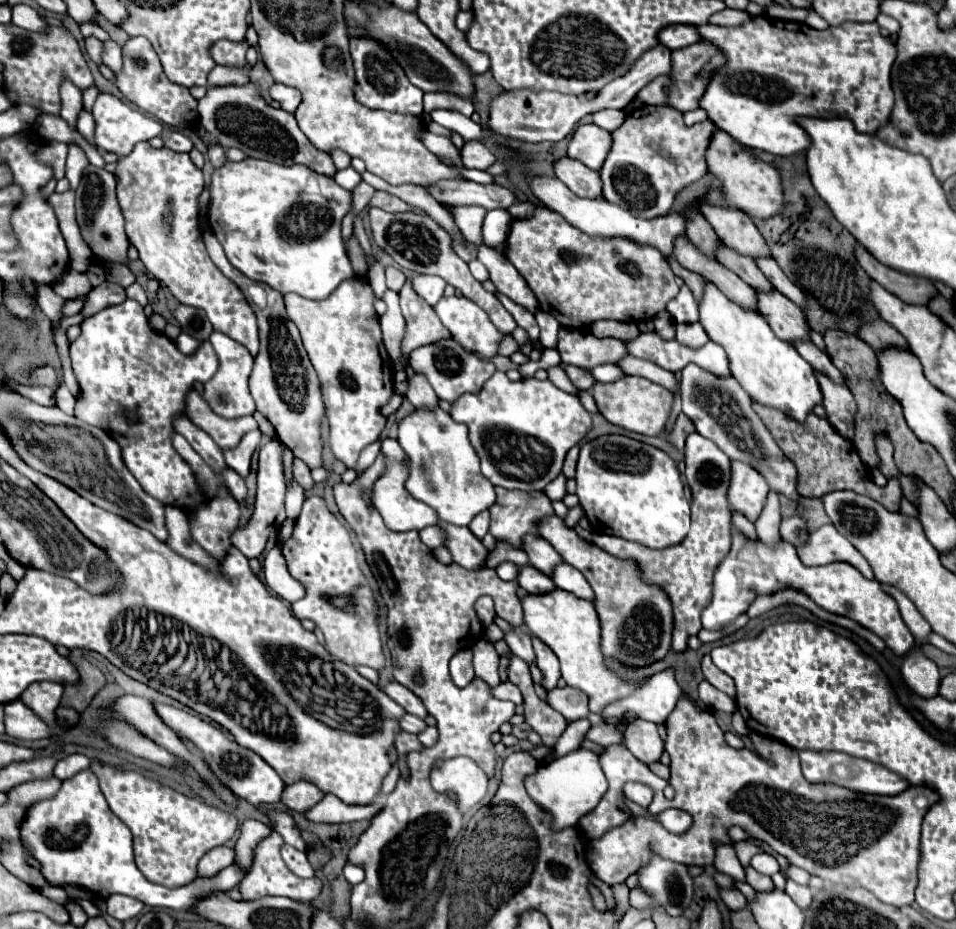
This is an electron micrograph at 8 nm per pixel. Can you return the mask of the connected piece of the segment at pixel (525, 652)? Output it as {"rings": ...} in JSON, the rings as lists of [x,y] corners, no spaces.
{"rings":[[[516,627],[516,629],[512,629],[510,633],[504,635],[504,641],[508,643],[510,651],[514,655],[518,655],[520,659],[524,659],[528,665],[536,663],[534,661],[534,649],[532,649],[532,643],[530,643],[530,635],[526,631],[522,631],[520,627]]]}

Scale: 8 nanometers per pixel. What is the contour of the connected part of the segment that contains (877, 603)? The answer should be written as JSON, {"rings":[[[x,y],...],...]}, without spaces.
{"rings":[[[734,531],[732,535],[732,549],[728,557],[718,565],[714,573],[712,603],[702,611],[702,627],[718,631],[734,623],[736,617],[750,607],[756,595],[774,593],[782,587],[802,589],[826,611],[858,621],[866,629],[880,635],[896,655],[904,655],[914,645],[914,637],[900,617],[896,599],[882,589],[882,583],[878,579],[866,579],[862,577],[862,573],[858,573],[858,569],[842,561],[824,567],[804,567],[790,543],[780,541],[776,549],[770,549],[760,541],[756,543],[746,539],[738,531]]]}

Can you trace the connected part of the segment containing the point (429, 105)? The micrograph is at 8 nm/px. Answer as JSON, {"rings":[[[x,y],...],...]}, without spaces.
{"rings":[[[424,93],[424,113],[430,115],[436,109],[450,109],[450,111],[458,111],[466,117],[470,117],[474,113],[474,105],[468,99],[450,95],[450,93]]]}

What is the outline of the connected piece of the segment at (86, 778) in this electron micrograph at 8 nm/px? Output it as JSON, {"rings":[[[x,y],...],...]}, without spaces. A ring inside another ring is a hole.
{"rings":[[[90,769],[62,781],[62,789],[54,797],[34,803],[24,817],[20,835],[22,841],[30,845],[32,855],[42,863],[40,871],[50,883],[76,883],[100,899],[124,893],[150,907],[194,911],[198,901],[218,891],[226,891],[228,887],[236,887],[242,879],[242,873],[230,865],[212,877],[196,877],[192,883],[178,889],[150,883],[134,863],[130,829],[110,811],[98,787],[98,779]]]}

